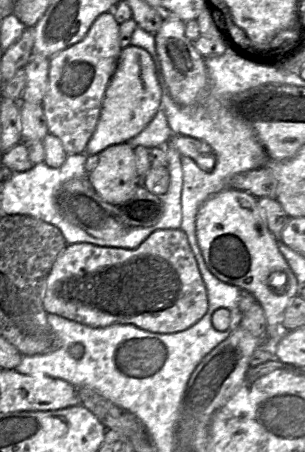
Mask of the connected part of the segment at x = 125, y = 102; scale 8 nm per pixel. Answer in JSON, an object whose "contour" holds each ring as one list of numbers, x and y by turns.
{"contour":[[129,45,122,49,117,69,106,89,100,118,85,154,99,155,109,146,127,143,138,135,160,109,161,88,151,55,143,48]]}

